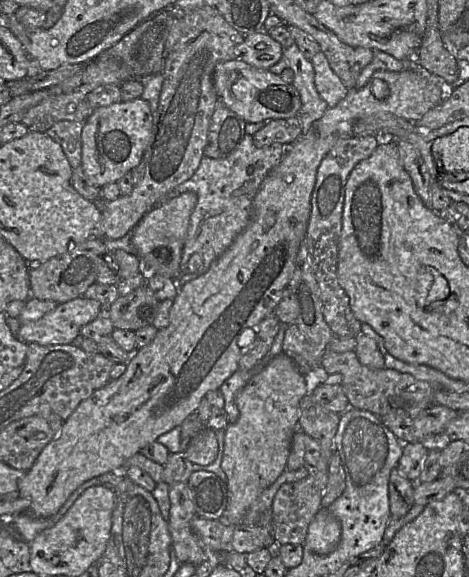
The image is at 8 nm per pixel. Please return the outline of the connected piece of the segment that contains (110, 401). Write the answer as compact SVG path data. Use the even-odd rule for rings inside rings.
M414 67L409 70L394 72L379 70L373 73L369 82L360 89L349 89L348 94L335 107L328 108L323 117L317 122L313 130L306 135L301 135L294 143L286 147L286 152L280 162L269 172L262 182L252 203L252 212L247 226L242 230L231 243L231 245L211 264L210 268L204 274L191 279L184 280L180 284L178 295L174 299L173 306L170 310L170 323L168 327L159 330L153 341L142 348L138 348L127 362L126 371L117 379L109 381L105 386L95 390L87 399L83 400L73 413L64 421L59 434L49 442L42 450L34 465L26 471L25 475L18 484L18 496L29 499L31 502L29 513L36 517L50 517L55 515L68 497L84 482L99 477L102 474L111 471L123 471L126 461L136 453L140 452L146 445L157 440L159 436L165 434L175 427L182 425L183 421L194 413L203 397L208 392L218 390L221 385L239 368L239 359L241 347L238 346L238 338L241 333L248 328L256 329L260 322L267 316L274 313L274 308L283 297L283 290L288 287L291 276L295 267L295 260L299 251L301 242L305 239L307 226L311 214L311 195L316 182L318 167L331 150L335 142L340 138L352 136L352 125L354 121L361 117L369 116L379 112L389 112L393 115L403 118L410 122L419 121L430 109L437 106L444 99L446 90L453 88L444 83L443 79L436 76L423 67ZM375 80L382 80L387 83L390 94L387 98L379 100L372 93L372 84Z

